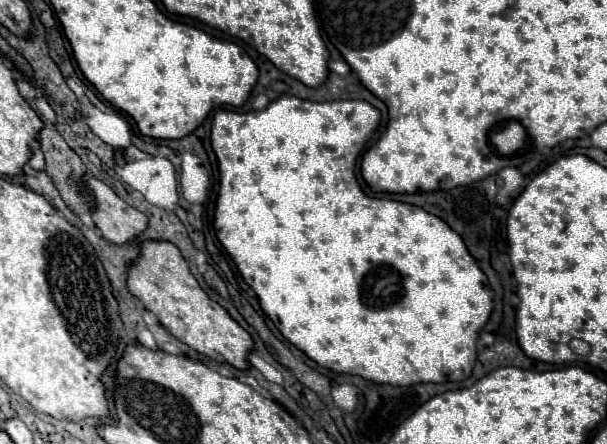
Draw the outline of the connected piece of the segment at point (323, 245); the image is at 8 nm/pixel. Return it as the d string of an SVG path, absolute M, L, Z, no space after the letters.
M284 95L272 101L262 111L228 111L220 109L214 115L212 123L212 149L218 157L220 167L220 193L216 201L214 213L214 229L218 241L230 253L234 263L238 265L244 281L254 289L260 299L262 311L274 321L276 329L298 349L302 349L310 359L318 365L332 369L336 373L352 373L374 383L388 385L416 385L416 383L444 383L444 381L462 381L468 378L477 356L477 339L480 329L486 325L494 297L490 283L476 259L466 249L462 237L450 229L440 217L424 211L422 207L408 205L392 199L378 199L364 193L360 187L354 165L364 149L366 141L372 137L380 123L380 111L362 99L340 99L328 103L316 103L298 99L294 95Z

